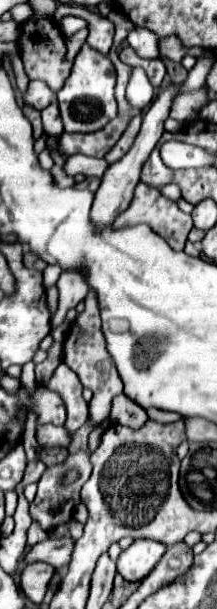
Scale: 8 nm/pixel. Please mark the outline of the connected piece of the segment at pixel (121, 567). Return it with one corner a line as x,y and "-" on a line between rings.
136,539
128,549
124,549
116,561
118,571
128,581
142,581
164,555
166,545
150,539

